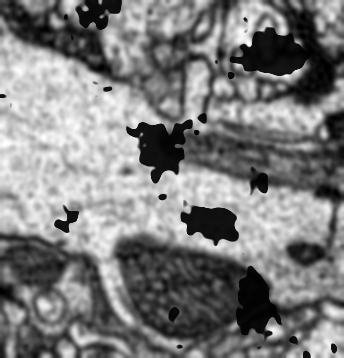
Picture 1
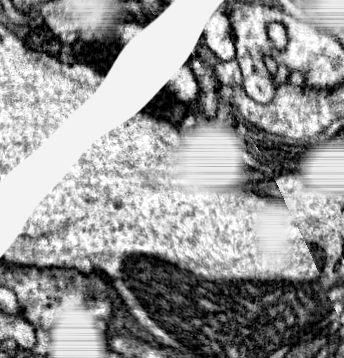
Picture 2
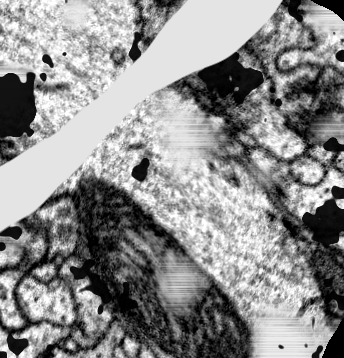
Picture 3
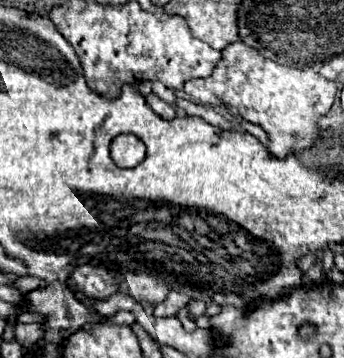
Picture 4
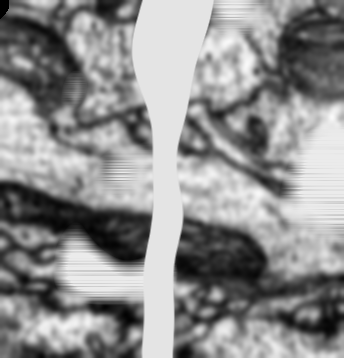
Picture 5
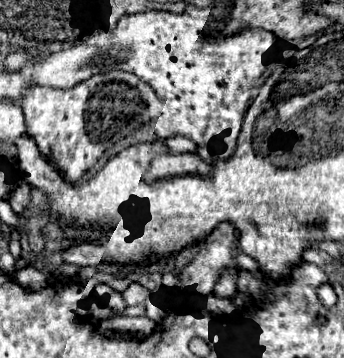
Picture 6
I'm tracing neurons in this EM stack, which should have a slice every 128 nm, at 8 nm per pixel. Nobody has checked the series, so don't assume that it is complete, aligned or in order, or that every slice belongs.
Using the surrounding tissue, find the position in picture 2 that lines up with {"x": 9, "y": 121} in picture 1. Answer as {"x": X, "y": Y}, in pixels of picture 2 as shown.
{"x": 1, "y": 116}

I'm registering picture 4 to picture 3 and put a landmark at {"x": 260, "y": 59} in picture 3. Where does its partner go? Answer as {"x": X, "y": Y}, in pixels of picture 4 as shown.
{"x": 136, "y": 3}

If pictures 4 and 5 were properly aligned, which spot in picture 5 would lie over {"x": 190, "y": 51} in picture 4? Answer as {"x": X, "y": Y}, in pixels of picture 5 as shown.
{"x": 236, "y": 66}

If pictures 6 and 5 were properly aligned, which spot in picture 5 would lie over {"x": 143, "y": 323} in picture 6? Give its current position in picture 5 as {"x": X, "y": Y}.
{"x": 196, "y": 300}

